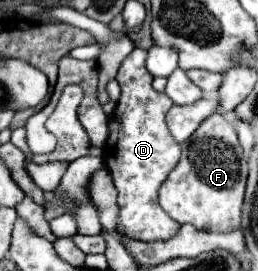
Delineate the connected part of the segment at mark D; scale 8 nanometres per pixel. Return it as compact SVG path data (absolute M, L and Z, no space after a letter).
M134 48L118 70L116 80L122 88L122 96L110 118L110 136L102 148L102 158L118 190L120 222L126 236L132 240L166 240L176 234L180 226L160 208L158 188L178 164L180 146L170 136L164 122L172 100L152 88L152 76L146 70L146 54L146 50Z

